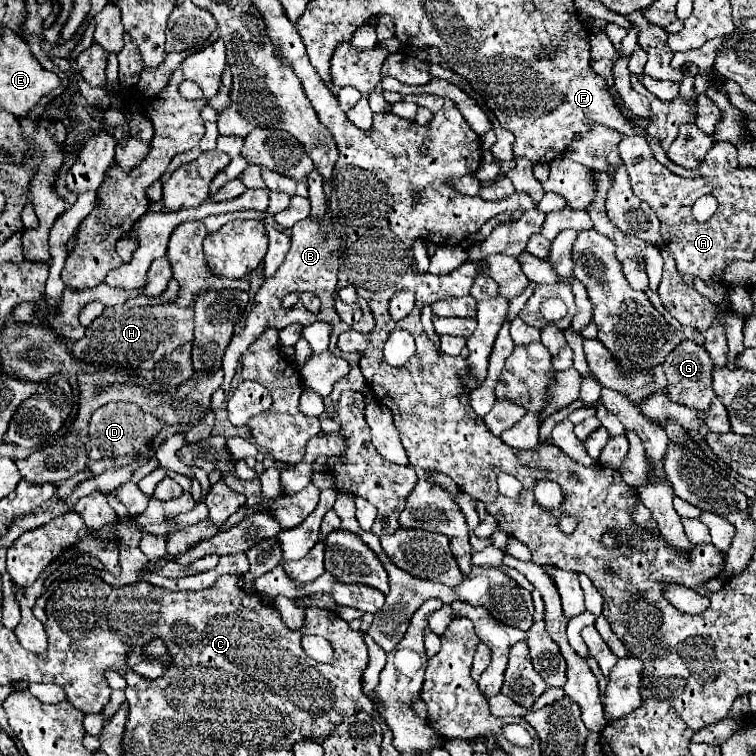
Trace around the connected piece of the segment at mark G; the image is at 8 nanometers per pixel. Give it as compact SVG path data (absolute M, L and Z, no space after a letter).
M684 339L666 359L664 359L664 373L666 373L666 393L676 401L678 405L696 409L698 413L706 413L710 407L710 401L714 399L712 393L712 361L702 345L696 345L694 341Z

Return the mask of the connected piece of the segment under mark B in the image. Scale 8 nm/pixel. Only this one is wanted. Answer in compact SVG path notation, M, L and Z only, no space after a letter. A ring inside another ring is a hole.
M326 205L326 215L322 221L316 221L316 219L304 219L304 221L298 221L292 229L290 229L290 251L284 259L284 263L278 267L278 271L270 277L270 279L264 279L262 287L256 291L256 297L252 301L252 307L250 307L250 313L246 317L246 323L244 323L244 329L240 333L236 333L224 353L224 359L222 359L222 371L224 371L224 381L220 385L220 389L216 393L212 393L212 401L210 401L210 409L216 411L224 401L226 401L226 393L230 393L230 383L234 379L234 373L236 373L236 367L238 367L238 359L242 357L242 353L252 345L252 341L256 341L256 337L260 337L260 333L264 329L270 329L270 327L276 327L276 329L283 329L288 325L299 323L303 326L310 325L315 321L326 321L332 325L332 333L330 333L330 351L338 357L344 357L352 371L350 375L346 375L344 379L340 379L332 393L330 393L330 399L336 403L342 395L342 391L346 389L352 389L352 391L366 391L366 381L360 373L360 367L358 367L358 361L360 361L360 353L344 353L336 347L336 339L340 333L344 331L360 331L360 333L372 333L374 329L374 317L372 317L371 310L367 302L360 297L358 299L358 305L362 308L362 318L358 323L354 325L346 325L340 321L340 317L336 315L334 311L334 299L332 299L332 293L336 291L336 273L338 273L338 249L340 249L340 235L336 235L334 231L334 223L332 223L332 211L330 207ZM292 291L312 291L314 295L318 295L321 301L320 313L317 315L308 312L303 306L295 306L291 309L284 308L282 306L282 297L292 293Z

